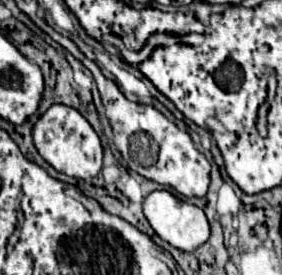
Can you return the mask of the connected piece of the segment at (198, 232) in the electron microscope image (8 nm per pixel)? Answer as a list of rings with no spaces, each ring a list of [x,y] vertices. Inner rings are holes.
[[[166,189],[152,191],[144,199],[144,215],[146,215],[148,223],[152,225],[152,229],[158,233],[158,237],[180,251],[194,251],[210,239],[210,223],[206,219],[206,213],[200,207],[174,197]]]

